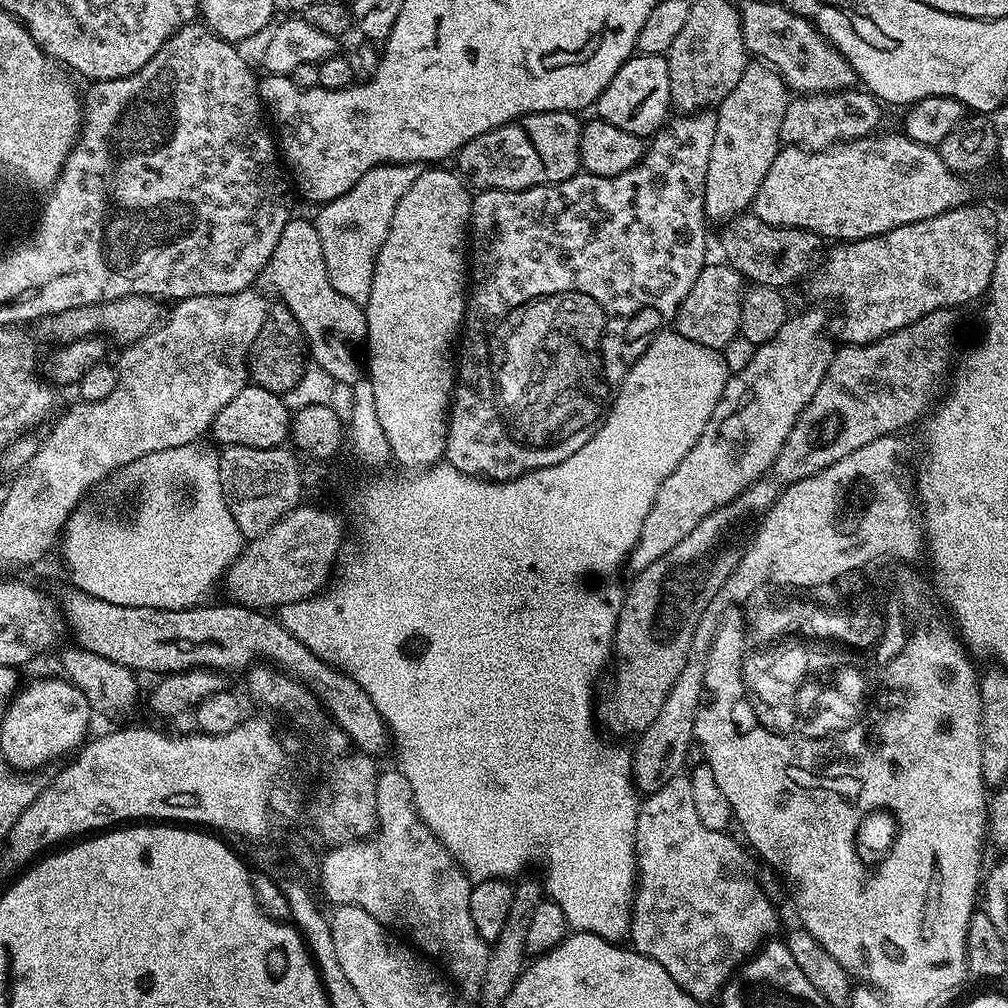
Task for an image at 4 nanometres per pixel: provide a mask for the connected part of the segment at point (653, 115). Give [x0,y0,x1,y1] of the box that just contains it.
[594,54,672,138]

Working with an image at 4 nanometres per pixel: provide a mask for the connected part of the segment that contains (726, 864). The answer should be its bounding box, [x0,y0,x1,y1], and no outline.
[630,774,781,1002]

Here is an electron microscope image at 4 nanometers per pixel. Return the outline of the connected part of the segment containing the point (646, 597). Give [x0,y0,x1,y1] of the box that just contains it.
[598,308,958,734]

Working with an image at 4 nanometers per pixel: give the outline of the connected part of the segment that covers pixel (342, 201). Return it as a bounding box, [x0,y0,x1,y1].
[315,164,417,306]

